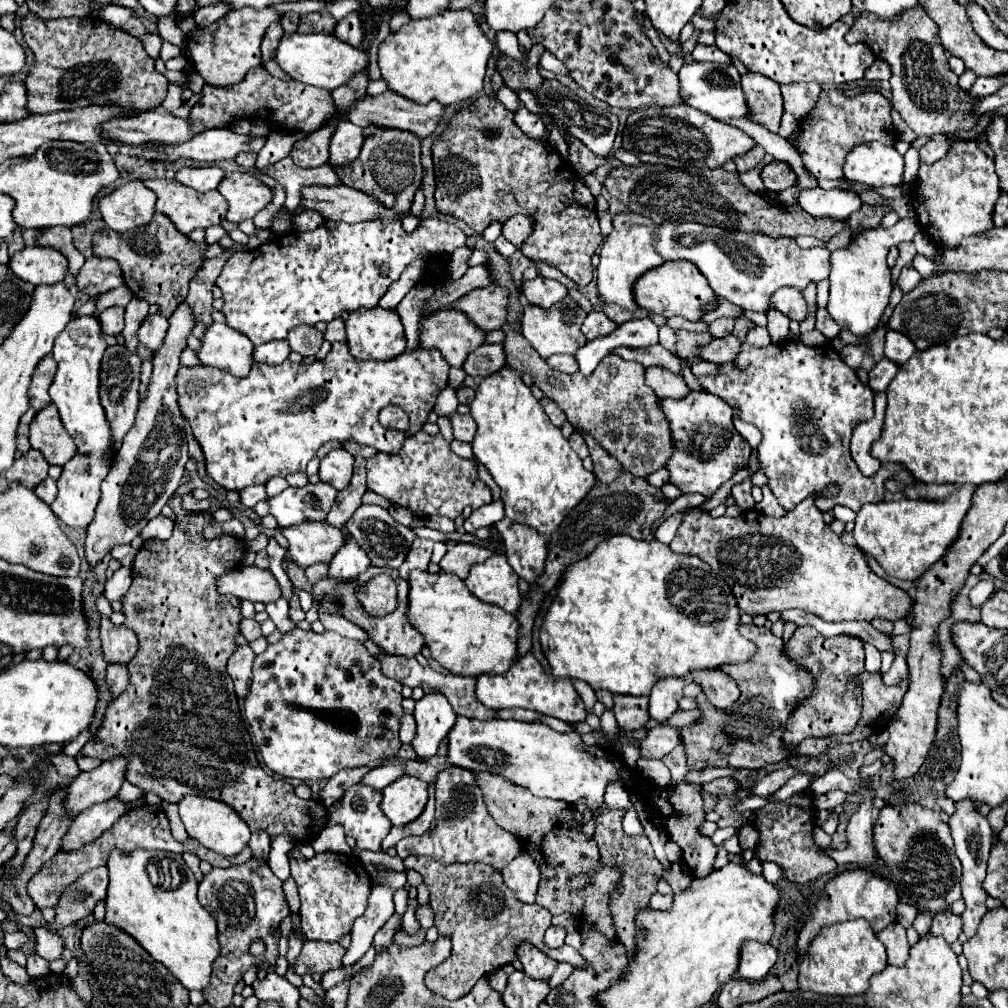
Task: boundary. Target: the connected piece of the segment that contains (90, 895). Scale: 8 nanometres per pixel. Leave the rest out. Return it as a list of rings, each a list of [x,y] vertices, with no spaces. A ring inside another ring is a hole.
[[[98,866],[84,876],[80,876],[62,896],[58,898],[58,904],[54,906],[54,920],[48,924],[50,930],[62,930],[66,926],[74,926],[82,918],[94,912],[96,904],[106,898],[106,880],[108,870],[106,866]]]

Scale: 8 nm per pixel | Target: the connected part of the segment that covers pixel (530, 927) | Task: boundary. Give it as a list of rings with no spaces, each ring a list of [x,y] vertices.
[[[408,856],[404,860],[408,870],[416,870],[430,890],[430,906],[434,910],[434,926],[440,934],[452,940],[452,954],[440,966],[426,974],[426,988],[456,1000],[472,990],[476,980],[498,970],[498,966],[510,964],[516,958],[520,942],[530,942],[556,962],[570,962],[574,968],[584,964],[578,950],[570,946],[548,948],[544,944],[546,929],[551,925],[552,914],[538,904],[520,902],[510,888],[502,882],[502,874],[490,864],[450,864],[444,866],[438,860],[426,856]]]

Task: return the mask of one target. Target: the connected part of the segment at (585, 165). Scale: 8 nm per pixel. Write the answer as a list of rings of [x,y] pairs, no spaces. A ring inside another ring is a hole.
[[[568,136],[568,140],[570,140],[570,144],[568,144],[568,150],[570,150],[568,162],[572,164],[572,168],[574,168],[574,172],[576,172],[578,176],[586,176],[586,174],[590,174],[590,172],[594,172],[596,168],[600,168],[600,166],[606,164],[606,162],[611,162],[613,168],[623,165],[622,162],[615,157],[611,156],[606,160],[606,158],[592,154],[580,140],[576,140],[576,138],[572,138],[572,136]]]

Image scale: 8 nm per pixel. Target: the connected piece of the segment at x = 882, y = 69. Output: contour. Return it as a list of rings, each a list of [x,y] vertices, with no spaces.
[[[876,58],[874,64],[866,70],[864,78],[866,80],[888,80],[890,78],[890,66],[882,62],[882,58]]]

